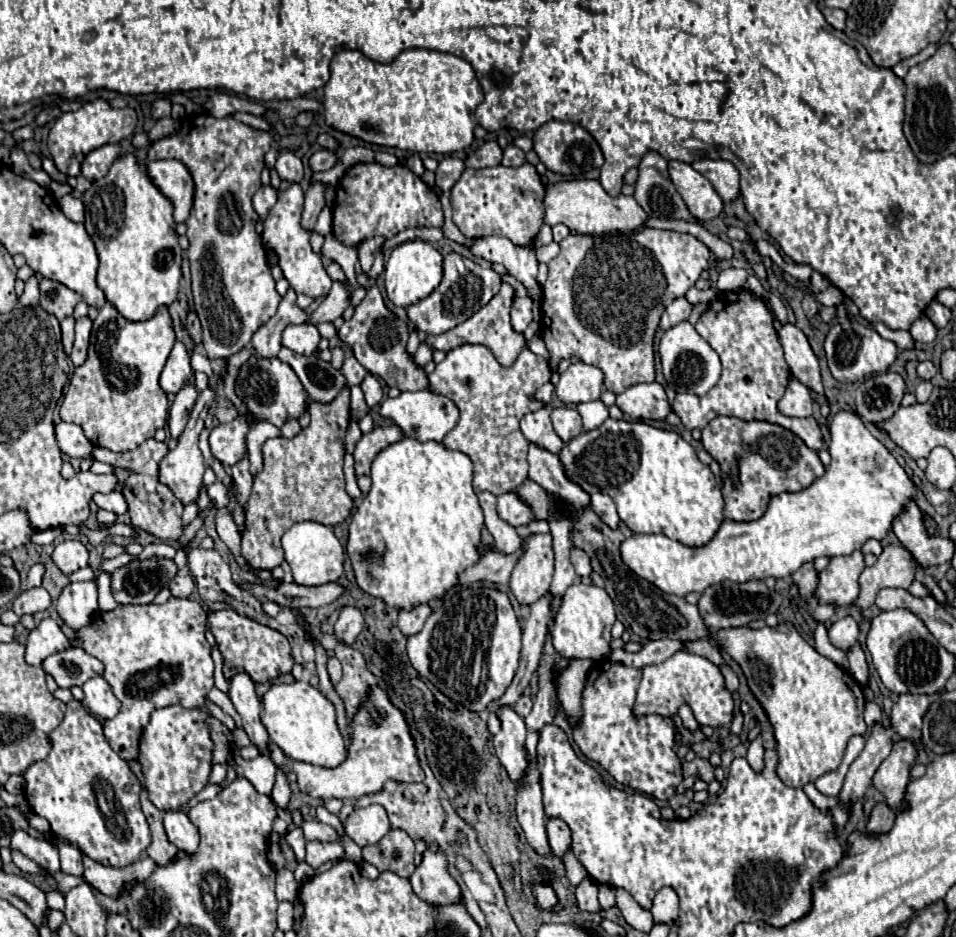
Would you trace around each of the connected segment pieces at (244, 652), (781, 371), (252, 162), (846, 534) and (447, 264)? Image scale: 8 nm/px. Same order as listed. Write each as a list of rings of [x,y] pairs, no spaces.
[[[216,610],[208,612],[206,620],[208,630],[214,634],[218,650],[224,660],[224,678],[230,680],[236,672],[246,672],[252,682],[268,682],[274,680],[280,674],[288,674],[294,666],[292,654],[290,654],[290,644],[284,634],[278,630],[272,630],[268,626],[262,626],[246,616],[236,614],[234,610]]]
[[[744,288],[736,292],[720,292],[716,300],[708,304],[708,310],[700,316],[694,328],[720,354],[722,376],[706,396],[676,394],[672,408],[688,430],[702,430],[716,416],[734,416],[740,420],[764,420],[778,424],[802,438],[812,450],[820,450],[824,446],[822,430],[818,424],[812,424],[812,418],[788,418],[776,408],[776,402],[788,386],[790,368],[774,330],[774,316],[762,298]]]
[[[194,114],[180,120],[178,132],[156,140],[148,148],[148,160],[174,158],[180,160],[192,174],[194,180],[194,204],[190,218],[186,220],[186,236],[190,240],[188,258],[192,270],[192,296],[194,308],[202,324],[202,346],[210,360],[228,358],[240,352],[252,338],[252,334],[268,322],[282,300],[274,288],[274,278],[270,274],[270,264],[266,262],[266,250],[262,238],[256,234],[254,226],[258,220],[252,208],[252,196],[260,188],[260,172],[264,168],[264,154],[270,150],[270,134],[256,130],[232,116],[216,120],[208,114]]]
[[[840,412],[830,424],[830,446],[832,464],[826,474],[802,492],[784,492],[770,500],[768,510],[760,520],[754,522],[732,522],[724,520],[716,536],[702,548],[688,548],[664,534],[632,534],[620,544],[620,554],[624,564],[640,578],[652,582],[662,592],[686,596],[690,592],[702,594],[708,586],[732,580],[764,580],[768,576],[786,578],[796,572],[804,562],[812,562],[818,556],[846,556],[860,550],[866,540],[884,540],[892,532],[894,520],[904,512],[908,502],[916,500],[916,484],[896,462],[896,458],[886,450],[886,446],[876,440],[864,426],[858,414]]]
[[[450,252],[444,256],[444,278],[442,278],[440,286],[436,288],[436,292],[432,292],[428,298],[408,306],[406,314],[408,314],[410,322],[416,324],[416,328],[426,334],[448,332],[454,326],[468,320],[476,310],[486,306],[490,302],[490,298],[498,292],[500,282],[502,282],[502,278],[494,270],[490,270],[490,268],[486,270],[472,260]]]

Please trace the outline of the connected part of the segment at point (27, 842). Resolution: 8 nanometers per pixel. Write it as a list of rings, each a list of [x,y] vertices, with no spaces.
[[[24,830],[14,832],[10,848],[12,850],[18,850],[26,858],[34,860],[48,874],[56,874],[60,870],[60,862],[58,862],[56,848],[50,842],[46,842],[46,840],[36,840],[36,838],[28,836]]]

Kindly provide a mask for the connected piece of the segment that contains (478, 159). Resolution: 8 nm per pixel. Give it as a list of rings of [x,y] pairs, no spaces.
[[[488,140],[474,154],[470,154],[464,160],[464,164],[466,168],[488,168],[488,166],[498,166],[500,160],[502,160],[502,148],[494,140]]]

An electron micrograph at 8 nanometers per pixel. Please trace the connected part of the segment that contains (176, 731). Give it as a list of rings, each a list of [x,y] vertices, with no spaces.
[[[168,706],[152,712],[144,736],[140,740],[140,758],[146,790],[156,808],[168,812],[178,810],[186,800],[198,794],[206,782],[212,768],[212,740],[208,734],[208,724],[204,722],[210,714],[204,708],[184,710],[182,706]]]

